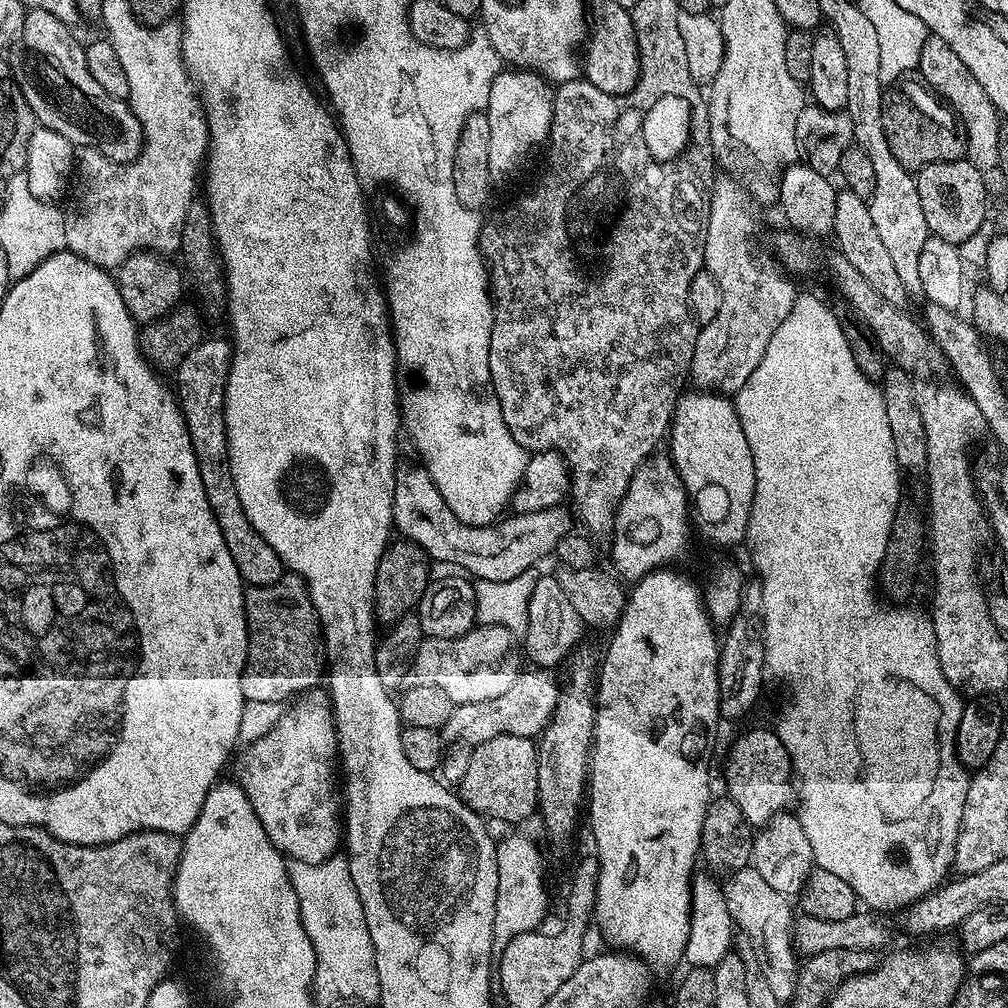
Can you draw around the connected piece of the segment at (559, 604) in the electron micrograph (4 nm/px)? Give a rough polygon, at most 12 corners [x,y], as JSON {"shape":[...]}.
{"shape":[[555,575],[530,596],[522,648],[540,670],[563,665],[586,624]]}

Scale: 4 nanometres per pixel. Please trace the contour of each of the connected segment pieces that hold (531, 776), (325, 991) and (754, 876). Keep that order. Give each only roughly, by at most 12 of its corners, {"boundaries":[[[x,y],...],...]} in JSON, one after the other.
{"boundaries":[[[502,734],[472,748],[458,785],[481,818],[538,812],[538,744]],[[337,854],[287,861],[317,1001],[380,995],[366,914]],[[751,866],[722,887],[733,925],[756,936],[774,998],[796,994],[794,911]]]}

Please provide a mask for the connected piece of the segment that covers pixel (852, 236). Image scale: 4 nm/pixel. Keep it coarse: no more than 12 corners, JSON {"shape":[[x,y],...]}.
{"shape":[[836,194],[840,256],[891,304],[907,305],[869,201]]}

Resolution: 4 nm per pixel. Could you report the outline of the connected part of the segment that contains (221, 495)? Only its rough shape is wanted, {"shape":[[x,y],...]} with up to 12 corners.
{"shape":[[200,342],[174,370],[206,502],[245,585],[286,575],[254,530],[228,457],[233,351]]}

